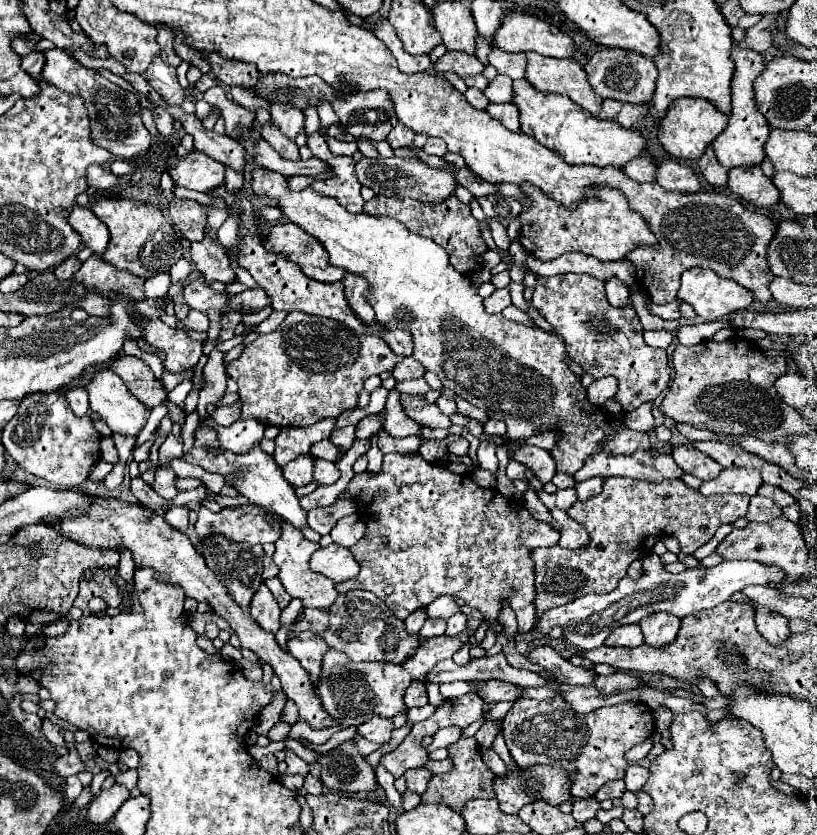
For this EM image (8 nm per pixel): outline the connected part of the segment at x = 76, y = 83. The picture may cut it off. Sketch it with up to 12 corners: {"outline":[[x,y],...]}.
{"outline":[[60,49],[42,79],[80,95],[92,143],[114,157],[146,153],[138,95]]}

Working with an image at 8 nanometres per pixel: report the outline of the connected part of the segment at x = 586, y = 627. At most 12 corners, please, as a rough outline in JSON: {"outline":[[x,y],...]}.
{"outline":[[656,553],[644,575],[536,617],[534,633],[596,649],[620,625],[666,611],[686,617],[748,585],[776,567],[726,561],[668,573]]}

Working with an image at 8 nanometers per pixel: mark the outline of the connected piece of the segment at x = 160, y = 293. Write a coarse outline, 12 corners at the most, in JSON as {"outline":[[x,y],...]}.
{"outline":[[170,273],[146,279],[146,297],[164,297]]}

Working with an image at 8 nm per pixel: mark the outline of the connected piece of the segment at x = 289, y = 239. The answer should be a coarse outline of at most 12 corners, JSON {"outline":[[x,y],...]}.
{"outline":[[276,223],[264,249],[296,263],[314,281],[342,281],[314,235],[292,223]]}

